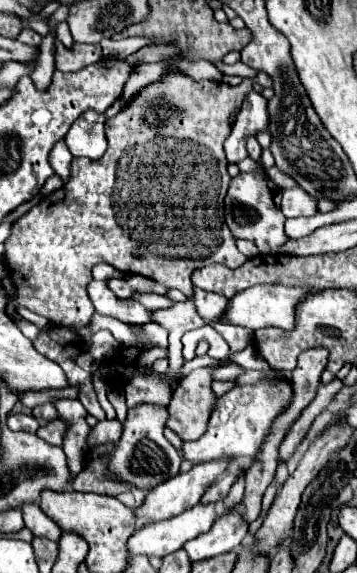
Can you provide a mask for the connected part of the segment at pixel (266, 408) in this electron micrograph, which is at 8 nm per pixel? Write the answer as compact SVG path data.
M266 380L256 386L234 386L230 392L218 398L204 436L192 442L182 442L182 458L190 460L192 464L222 458L252 458L258 450L258 444L264 440L264 434L268 434L268 426L272 424L272 418L276 418L276 412L288 404L290 392L290 384L278 380Z

